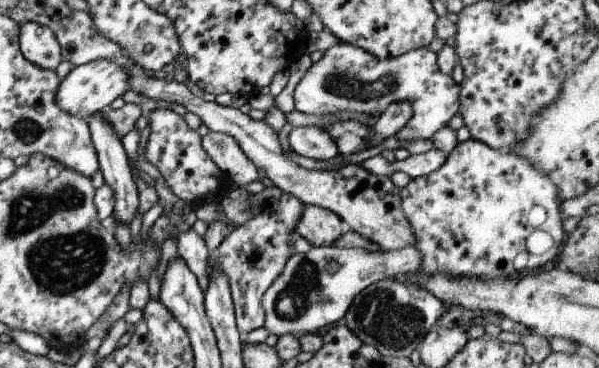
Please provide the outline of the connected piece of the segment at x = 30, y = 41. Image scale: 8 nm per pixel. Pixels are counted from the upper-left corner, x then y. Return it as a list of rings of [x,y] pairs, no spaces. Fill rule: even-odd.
[[[23,22],[18,26],[18,46],[23,58],[41,70],[55,70],[62,58],[53,32],[34,22]]]

